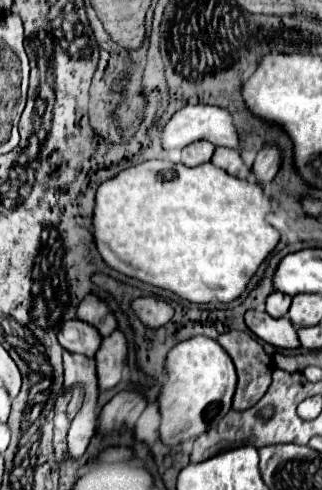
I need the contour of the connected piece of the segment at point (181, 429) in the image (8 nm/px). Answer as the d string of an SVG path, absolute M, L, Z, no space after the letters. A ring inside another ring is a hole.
M195 336L175 344L165 358L165 374L167 380L157 396L161 412L161 442L165 446L177 446L201 436L205 430L217 426L231 410L237 376L231 358L215 340Z

